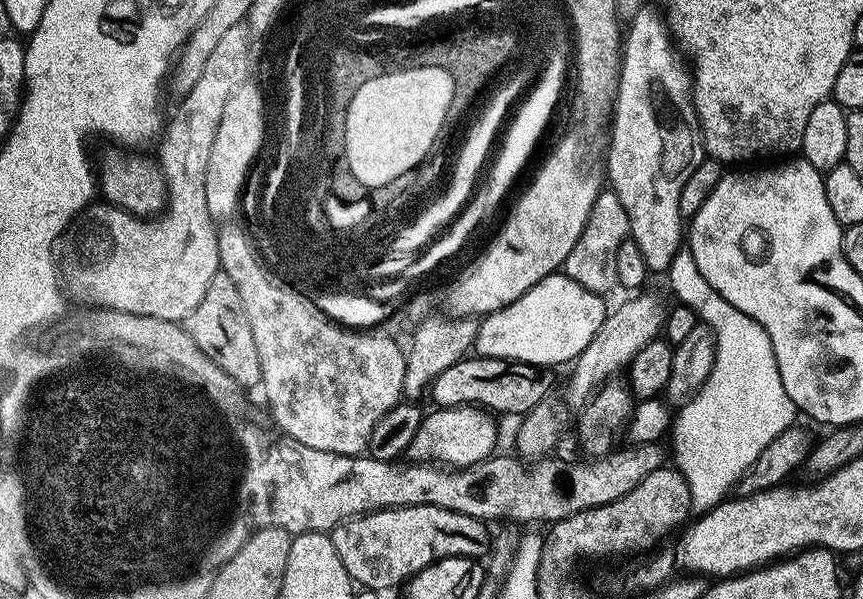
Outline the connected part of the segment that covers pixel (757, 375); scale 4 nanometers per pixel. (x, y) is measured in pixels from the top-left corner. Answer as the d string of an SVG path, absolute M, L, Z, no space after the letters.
M691 250L679 252L666 279L672 283L673 294L686 307L693 308L716 336L714 370L702 391L679 409L670 432L670 441L676 447L675 467L690 486L693 509L703 514L733 495L750 466L758 462L762 450L797 423L798 409L786 394L786 386L782 386L782 374L766 330L754 318L730 306L702 278L702 270L698 270Z

